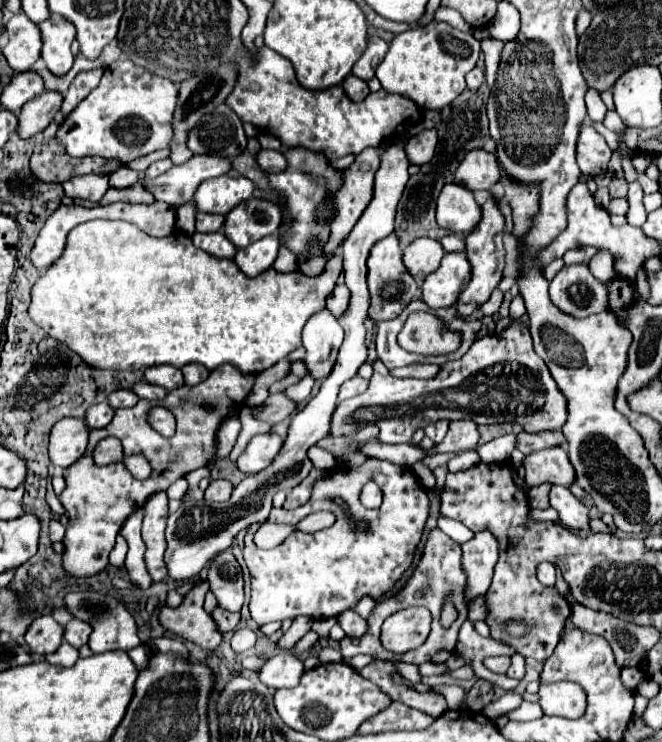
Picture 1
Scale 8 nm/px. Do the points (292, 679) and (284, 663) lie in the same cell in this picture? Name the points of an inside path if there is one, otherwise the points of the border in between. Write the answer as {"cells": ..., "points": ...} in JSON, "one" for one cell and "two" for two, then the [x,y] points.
{"cells":"one","points":[[288,670]]}

